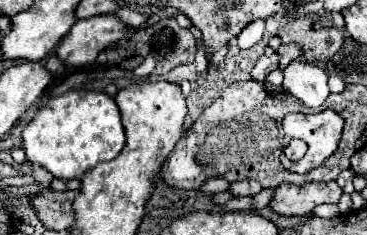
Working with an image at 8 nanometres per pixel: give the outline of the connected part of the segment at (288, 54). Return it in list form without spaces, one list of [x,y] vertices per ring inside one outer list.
[[[283,44],[279,50],[277,50],[277,56],[279,56],[279,60],[281,60],[281,64],[279,64],[279,68],[283,70],[289,62],[293,62],[295,58],[299,58],[301,56],[301,52],[299,52],[301,48],[299,46],[291,46],[291,44]]]

